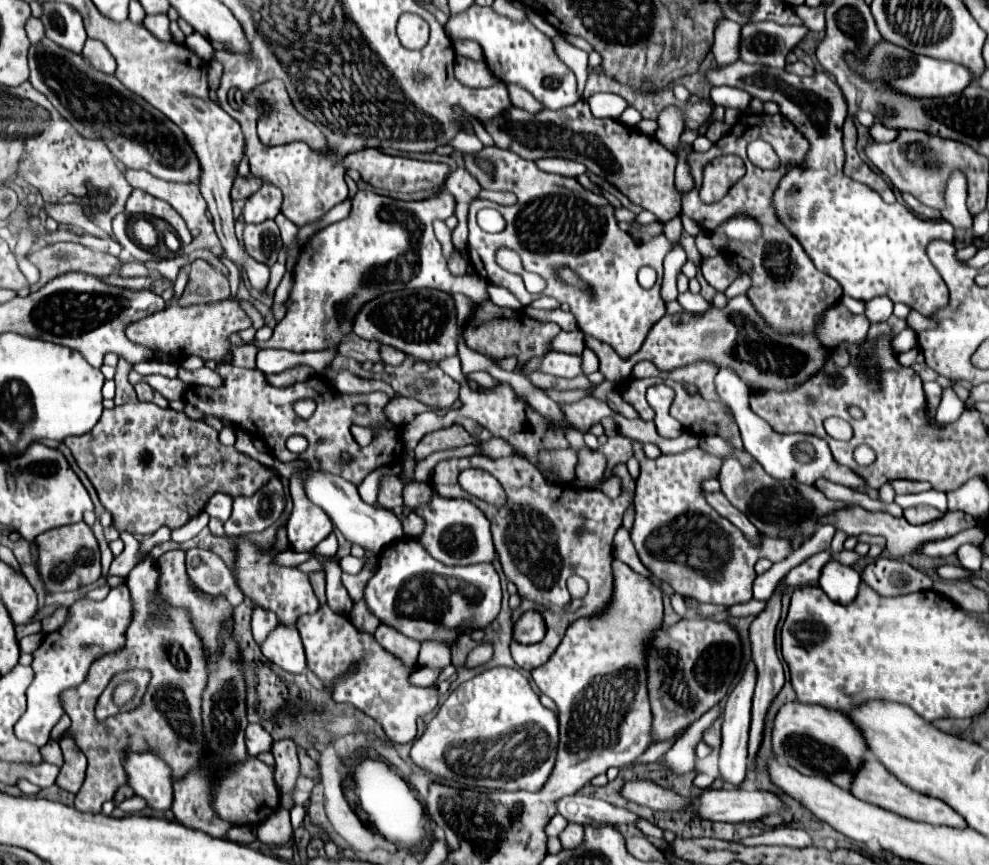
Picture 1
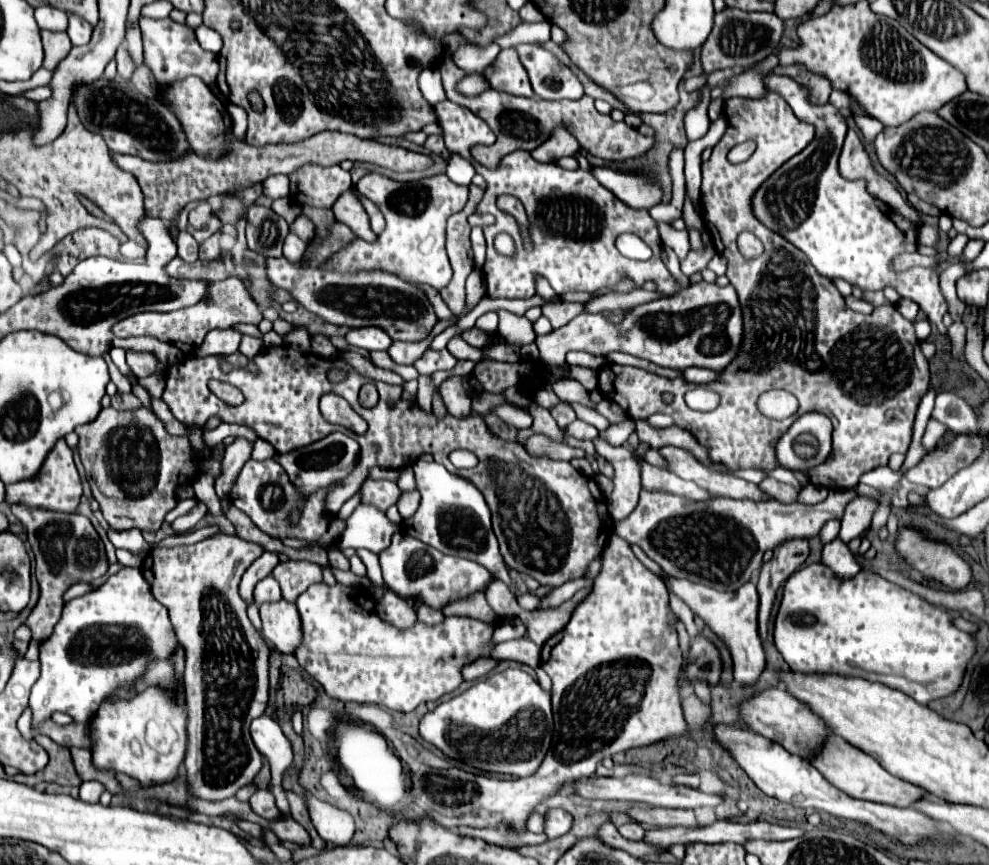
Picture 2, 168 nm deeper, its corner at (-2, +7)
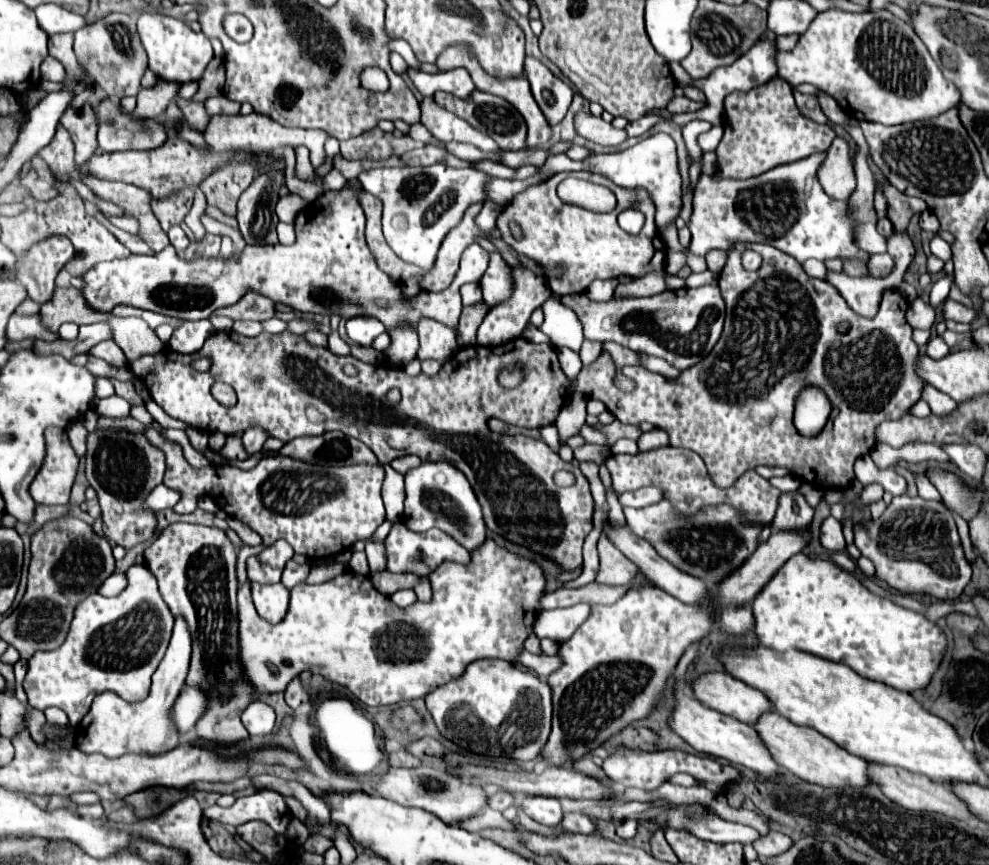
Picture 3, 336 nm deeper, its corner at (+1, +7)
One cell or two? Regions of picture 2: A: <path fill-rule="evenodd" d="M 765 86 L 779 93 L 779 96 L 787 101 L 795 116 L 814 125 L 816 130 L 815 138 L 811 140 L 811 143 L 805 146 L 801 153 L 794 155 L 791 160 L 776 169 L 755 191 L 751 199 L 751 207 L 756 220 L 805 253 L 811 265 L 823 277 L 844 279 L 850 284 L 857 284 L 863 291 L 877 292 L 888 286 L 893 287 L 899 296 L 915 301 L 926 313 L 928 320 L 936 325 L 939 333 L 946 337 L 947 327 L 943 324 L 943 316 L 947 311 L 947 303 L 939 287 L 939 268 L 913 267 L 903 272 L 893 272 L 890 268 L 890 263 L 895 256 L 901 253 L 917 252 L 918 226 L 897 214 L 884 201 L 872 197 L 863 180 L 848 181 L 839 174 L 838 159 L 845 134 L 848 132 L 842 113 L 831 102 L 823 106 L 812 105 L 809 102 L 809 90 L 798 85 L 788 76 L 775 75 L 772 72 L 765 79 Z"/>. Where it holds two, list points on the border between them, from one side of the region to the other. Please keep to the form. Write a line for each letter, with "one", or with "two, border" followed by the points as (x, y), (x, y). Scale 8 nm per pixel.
A: one

